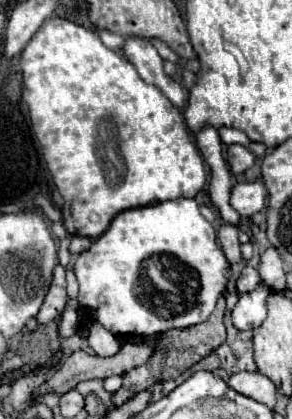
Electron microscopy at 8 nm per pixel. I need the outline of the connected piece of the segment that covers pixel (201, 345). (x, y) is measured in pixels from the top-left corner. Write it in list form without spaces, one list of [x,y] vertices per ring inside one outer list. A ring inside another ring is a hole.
[[[223,305],[223,311],[221,311],[221,315],[211,315],[205,323],[199,323],[199,325],[193,325],[193,327],[187,327],[187,329],[169,329],[167,333],[163,333],[163,335],[159,335],[159,345],[161,347],[157,347],[155,349],[155,355],[147,361],[147,365],[143,365],[143,367],[135,367],[135,369],[131,369],[131,371],[127,371],[125,375],[123,375],[123,389],[133,397],[135,393],[139,393],[139,391],[145,391],[145,389],[149,389],[155,381],[165,381],[165,379],[177,379],[183,371],[187,371],[187,369],[191,369],[197,361],[201,361],[203,357],[207,357],[211,351],[215,351],[221,343],[225,343],[225,327],[223,327],[223,313],[225,313],[225,305]]]

